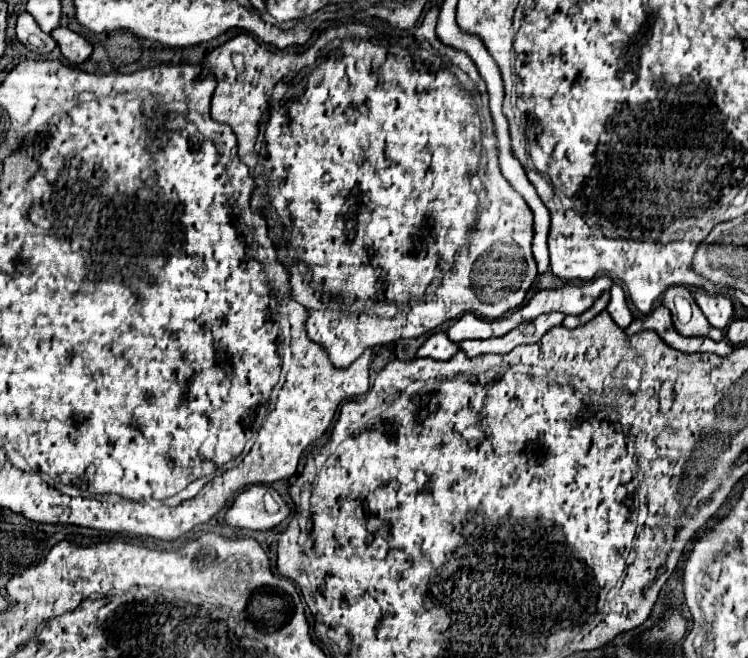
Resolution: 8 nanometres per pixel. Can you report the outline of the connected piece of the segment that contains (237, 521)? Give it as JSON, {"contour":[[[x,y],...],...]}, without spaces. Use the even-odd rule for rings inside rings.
{"contour":[[[250,486],[234,498],[224,516],[224,524],[240,530],[268,530],[278,526],[288,514],[290,506],[274,488]],[[277,509],[276,514],[268,514]]]}

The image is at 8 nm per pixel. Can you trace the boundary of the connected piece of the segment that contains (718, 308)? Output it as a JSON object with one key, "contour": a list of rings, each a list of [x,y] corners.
{"contour":[[[694,292],[694,300],[708,318],[708,322],[714,328],[724,330],[732,318],[732,302],[722,294],[706,294],[706,292]]]}

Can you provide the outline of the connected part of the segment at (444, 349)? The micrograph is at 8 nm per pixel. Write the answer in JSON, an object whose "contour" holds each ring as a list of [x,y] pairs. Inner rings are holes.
{"contour":[[[446,332],[432,334],[416,352],[414,358],[432,358],[432,360],[450,360],[458,352],[458,346],[448,340]]]}

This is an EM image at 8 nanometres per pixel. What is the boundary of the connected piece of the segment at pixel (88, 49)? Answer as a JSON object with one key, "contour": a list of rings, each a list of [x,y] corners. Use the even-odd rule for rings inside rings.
{"contour":[[[62,26],[54,28],[52,38],[56,40],[56,44],[58,44],[60,52],[64,54],[64,58],[72,64],[82,64],[92,54],[92,44],[86,38],[82,38],[80,34],[76,34],[68,28],[62,28]]]}

